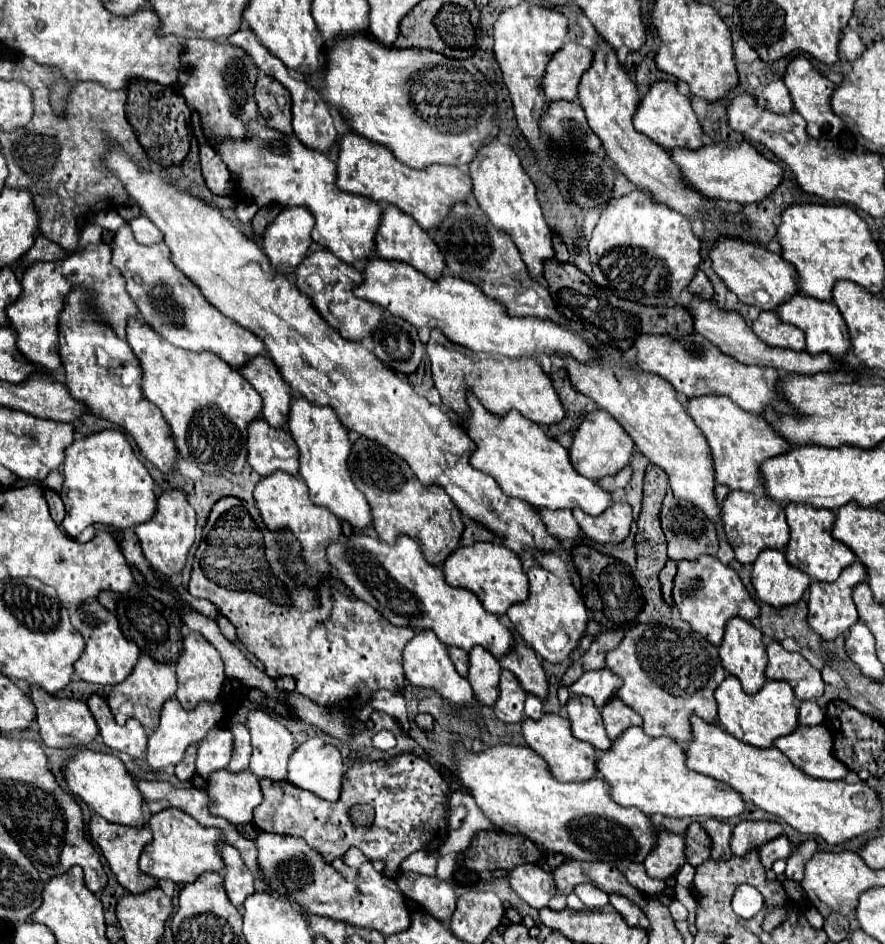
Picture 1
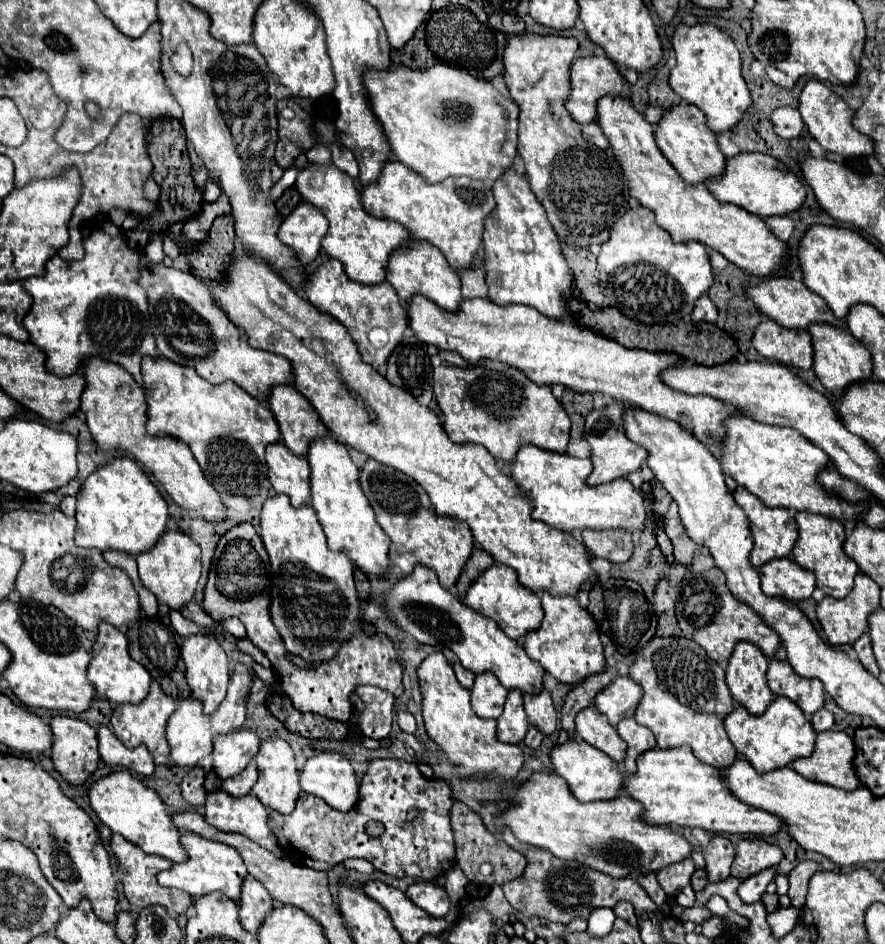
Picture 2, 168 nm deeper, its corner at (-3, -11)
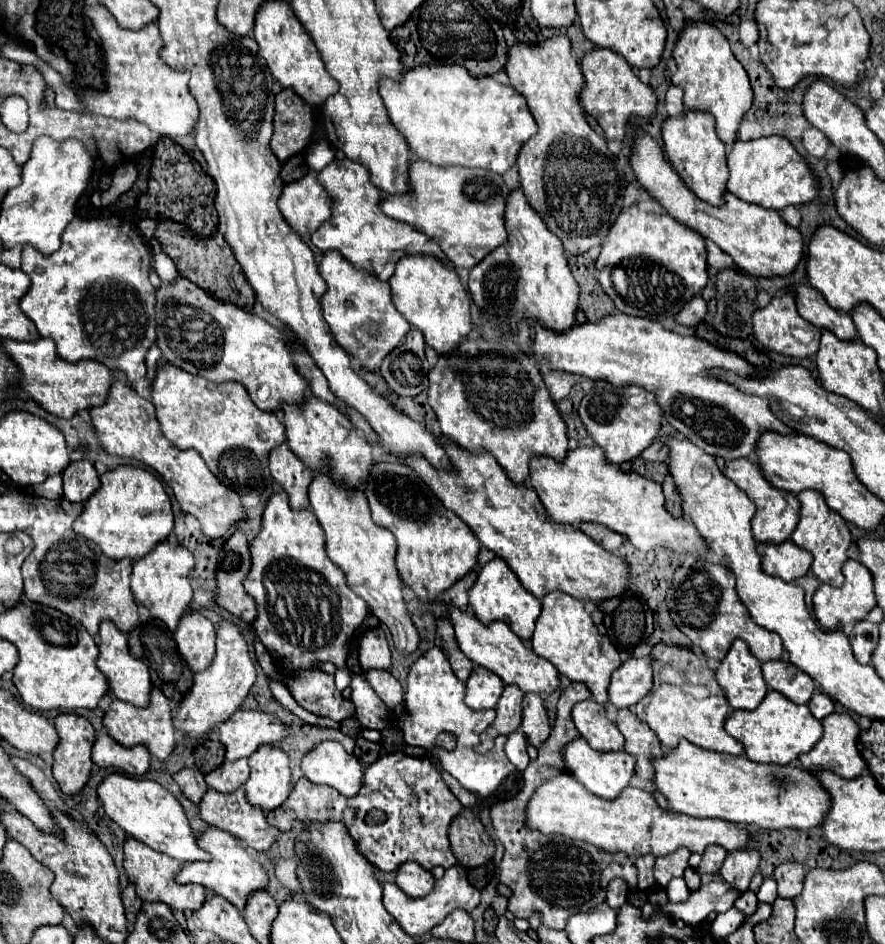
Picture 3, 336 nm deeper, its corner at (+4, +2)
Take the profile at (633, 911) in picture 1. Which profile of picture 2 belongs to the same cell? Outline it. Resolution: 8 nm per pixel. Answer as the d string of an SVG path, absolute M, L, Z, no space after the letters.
M619 902L619 904L613 908L613 912L615 912L615 916L617 916L617 918L623 918L623 920L627 920L629 924L637 926L637 918L635 918L633 906L631 906L629 902Z

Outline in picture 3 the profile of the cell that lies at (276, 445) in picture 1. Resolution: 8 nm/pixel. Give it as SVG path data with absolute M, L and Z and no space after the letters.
M286 443L270 451L270 475L288 493L290 507L308 507L308 485L312 481L312 469L300 461Z

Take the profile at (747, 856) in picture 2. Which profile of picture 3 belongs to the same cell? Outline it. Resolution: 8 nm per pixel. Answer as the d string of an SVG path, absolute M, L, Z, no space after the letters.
M744 847L744 849L736 849L730 851L720 873L722 879L732 883L734 887L738 887L738 891L746 891L754 873L758 871L760 865L760 851L756 847Z

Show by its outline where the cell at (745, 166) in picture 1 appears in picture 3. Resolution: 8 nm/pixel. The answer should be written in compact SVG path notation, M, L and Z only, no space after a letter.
M780 135L736 141L728 153L728 169L730 179L726 189L748 203L780 211L788 205L804 205L816 197L818 181L814 179L806 161L796 153L792 143Z

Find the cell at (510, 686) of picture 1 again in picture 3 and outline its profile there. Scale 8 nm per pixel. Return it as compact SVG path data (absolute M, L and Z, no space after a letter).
M516 685L504 687L504 693L496 705L496 719L492 723L492 727L500 735L510 735L512 731L516 731L520 727L522 697L524 697L524 693L520 691L520 687L516 687Z

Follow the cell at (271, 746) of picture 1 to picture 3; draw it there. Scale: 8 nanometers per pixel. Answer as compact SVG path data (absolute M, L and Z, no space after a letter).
M260 745L260 749L248 757L248 763L250 763L250 777L244 783L248 801L252 805L258 805L258 807L266 809L266 811L272 811L272 809L280 807L288 799L288 795L292 791L288 755L276 745Z

